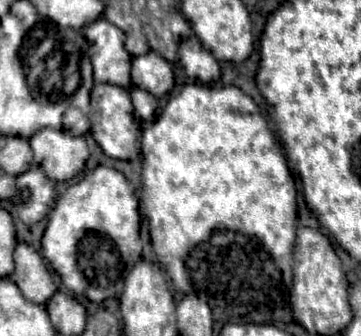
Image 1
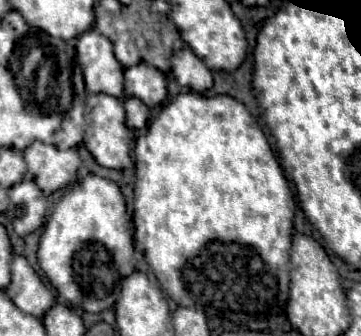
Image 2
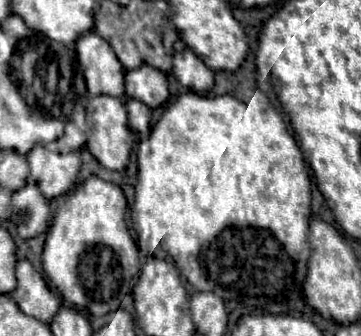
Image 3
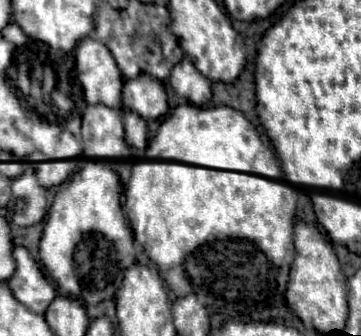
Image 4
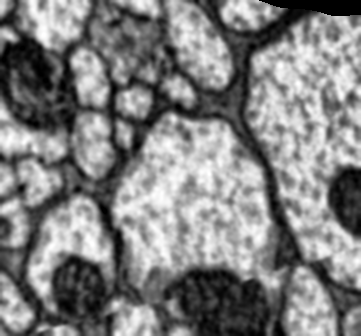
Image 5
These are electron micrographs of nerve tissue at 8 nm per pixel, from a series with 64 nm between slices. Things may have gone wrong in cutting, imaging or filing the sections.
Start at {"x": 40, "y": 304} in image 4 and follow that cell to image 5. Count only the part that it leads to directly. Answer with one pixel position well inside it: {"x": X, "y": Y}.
{"x": 10, "y": 306}

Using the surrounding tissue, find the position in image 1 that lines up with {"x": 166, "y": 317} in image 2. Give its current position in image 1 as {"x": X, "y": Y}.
{"x": 169, "y": 308}

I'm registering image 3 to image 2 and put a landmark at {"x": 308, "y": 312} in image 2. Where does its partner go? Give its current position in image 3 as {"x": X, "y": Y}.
{"x": 327, "y": 293}

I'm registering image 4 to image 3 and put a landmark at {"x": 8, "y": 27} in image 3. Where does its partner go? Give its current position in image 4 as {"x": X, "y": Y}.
{"x": 7, "y": 35}

